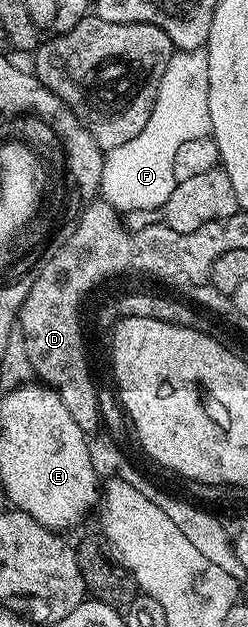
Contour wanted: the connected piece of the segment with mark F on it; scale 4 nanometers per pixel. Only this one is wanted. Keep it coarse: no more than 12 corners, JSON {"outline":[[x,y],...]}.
{"outline":[[174,52],[143,131],[105,153],[99,193],[164,210],[179,143],[212,134],[207,52]]}

